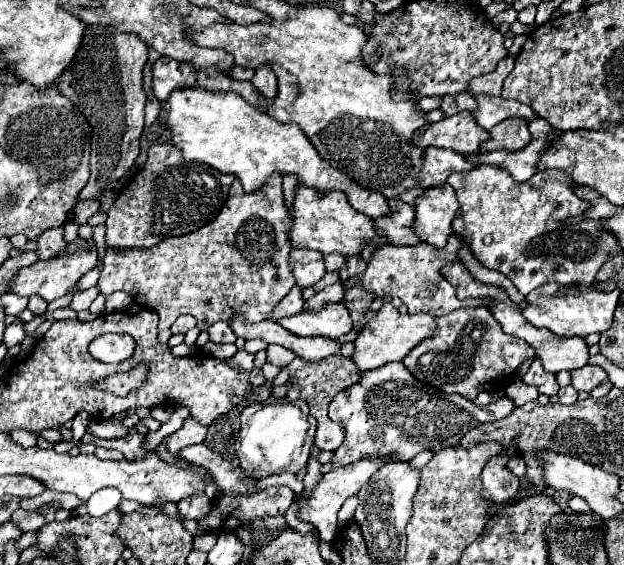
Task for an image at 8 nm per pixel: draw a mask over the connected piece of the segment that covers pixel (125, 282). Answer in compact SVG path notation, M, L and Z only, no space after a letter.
M276 176L276 180L272 180L272 184L264 188L264 192L252 192L252 194L246 194L240 188L240 180L234 180L230 196L222 206L220 214L200 230L178 238L164 238L160 244L146 250L138 248L126 248L120 252L108 250L104 258L104 270L100 272L98 290L104 296L112 294L114 290L128 292L138 306L152 310L160 316L158 324L160 330L170 328L180 314L192 314L202 326L210 326L218 320L230 322L234 314L242 314L244 324L260 322L296 284L290 266L290 252L292 252L292 244L288 240L290 226L292 216L288 216L288 208L284 206L280 176Z

